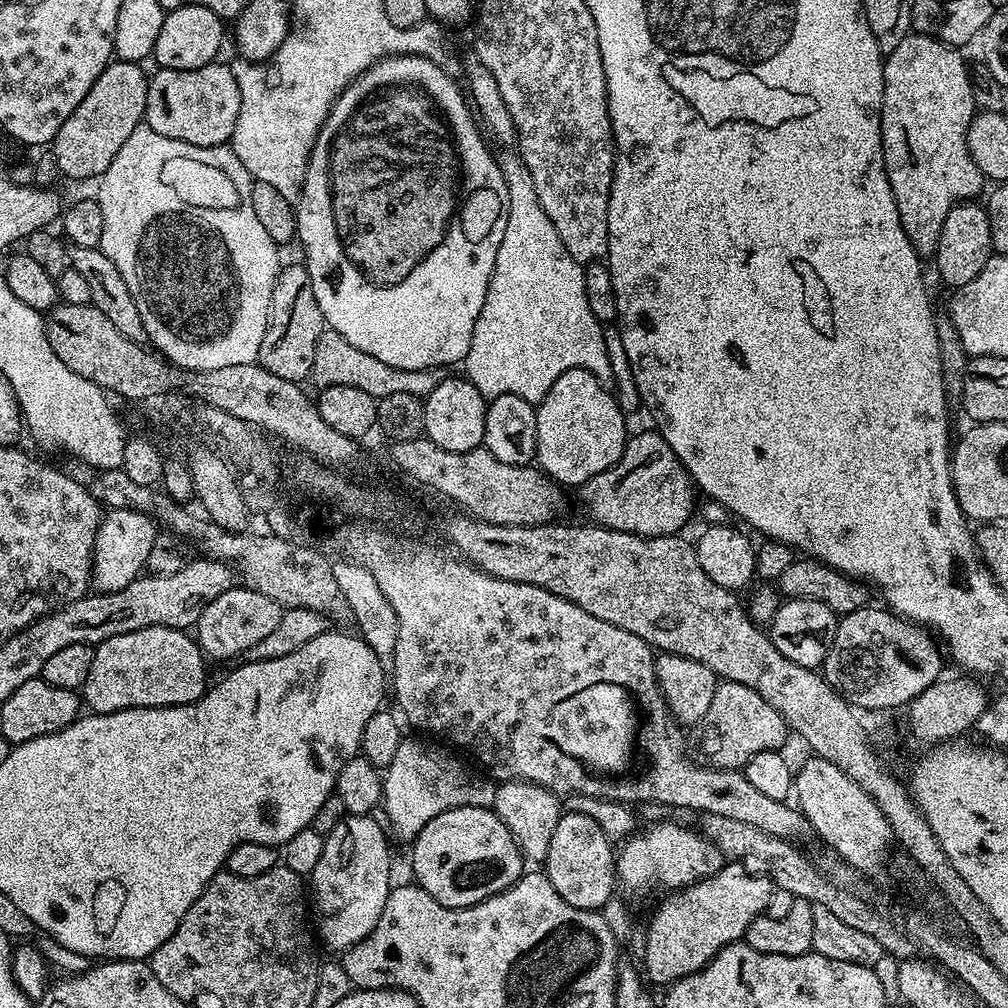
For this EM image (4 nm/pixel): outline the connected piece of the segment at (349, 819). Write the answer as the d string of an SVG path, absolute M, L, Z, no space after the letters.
M345 815L325 837L322 855L308 877L317 937L338 952L347 951L370 934L392 889L387 831L374 819L371 815Z

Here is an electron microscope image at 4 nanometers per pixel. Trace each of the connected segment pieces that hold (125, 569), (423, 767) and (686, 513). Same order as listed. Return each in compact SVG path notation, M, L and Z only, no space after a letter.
M113 508L103 513L96 531L96 541L92 547L92 571L90 584L97 593L117 592L145 571L150 550L158 535L158 525L152 517L138 510Z
M401 739L398 751L383 773L382 812L388 815L387 827L392 832L396 831L397 838L405 842L415 840L422 826L430 822L430 818L438 818L438 814L446 810L467 804L475 808L491 808L494 802L496 784L487 775L484 777L471 772L458 757L447 752L447 747L436 744L427 744L424 740Z
M651 431L629 435L622 458L602 470L602 474L594 474L594 478L579 485L580 500L593 525L635 536L674 536L683 533L688 519L694 516L698 492L692 477L682 466L678 454L670 450L666 438L662 438L659 431Z

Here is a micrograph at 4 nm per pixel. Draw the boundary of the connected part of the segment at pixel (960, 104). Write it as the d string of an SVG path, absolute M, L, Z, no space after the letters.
M910 34L902 38L902 42L898 42L894 51L884 56L880 129L886 178L890 178L890 186L894 190L894 202L898 206L902 230L906 230L906 238L910 238L914 250L921 258L935 257L946 214L950 214L956 204L971 201L979 197L976 195L980 191L985 191L986 178L978 170L978 166L974 166L974 158L970 158L968 149L970 122L978 111L969 76L970 64L956 52L959 51L953 45L943 44L932 36Z

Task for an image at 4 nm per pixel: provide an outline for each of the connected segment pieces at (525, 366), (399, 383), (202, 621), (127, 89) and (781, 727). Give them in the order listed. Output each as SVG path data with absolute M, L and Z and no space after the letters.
M514 154L509 160L506 160L506 158L500 160L500 169L508 191L506 234L502 234L502 242L498 246L498 258L494 258L494 270L490 274L490 282L486 290L486 302L482 302L478 322L474 322L474 334L470 338L470 350L464 355L462 368L465 368L463 371L466 373L466 379L486 398L501 396L502 394L518 394L518 398L526 398L526 402L535 406L540 403L542 398L546 398L550 386L554 386L554 382L558 382L558 378L562 378L562 374L566 374L566 370L571 368L585 368L602 382L611 381L610 361L606 354L606 344L603 341L605 325L601 324L598 318L594 318L594 314L590 314L590 305L586 302L584 269L577 260L570 258L566 246L562 246L562 238L558 238L558 230L554 230L554 222L550 222L550 218L546 218L546 210L542 210L542 206L538 202L538 194L534 194L534 180L530 178L530 170L526 170L523 160Z
M325 327L322 335L318 338L318 346L314 350L314 366L310 366L308 380L316 390L329 388L330 386L355 386L377 398L386 394L414 394L418 397L426 397L438 382L446 379L444 368L423 368L422 370L398 370L398 366L386 366L378 358L365 354L358 350L358 346L350 346L342 334Z
M233 586L226 594L218 594L206 610L198 618L194 626L194 639L200 645L205 657L216 660L230 660L234 656L243 657L266 634L271 634L280 621L280 605L266 598L266 594L258 594L243 586Z
M113 59L98 74L98 82L90 86L90 94L78 102L78 110L62 122L62 130L58 130L50 145L61 177L95 181L114 162L126 138L134 134L144 118L149 77L140 68L143 67L131 60Z
M733 680L717 683L714 698L706 709L706 714L700 719L698 731L700 752L704 755L703 763L713 768L729 770L743 769L744 764L759 752L783 749L783 744L790 737L789 726L782 714L778 714L778 710L774 710L774 706L770 706L770 702L762 698L762 694Z

